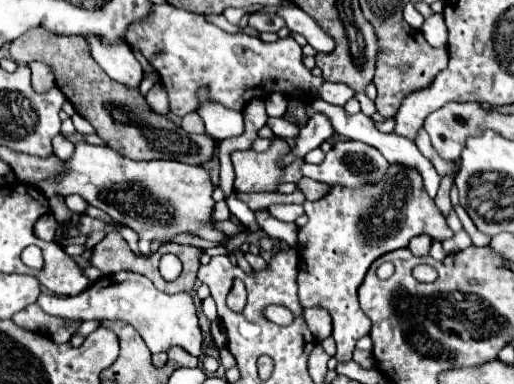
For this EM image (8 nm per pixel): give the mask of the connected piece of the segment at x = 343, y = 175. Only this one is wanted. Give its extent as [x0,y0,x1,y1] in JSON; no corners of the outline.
[303,140,389,188]

